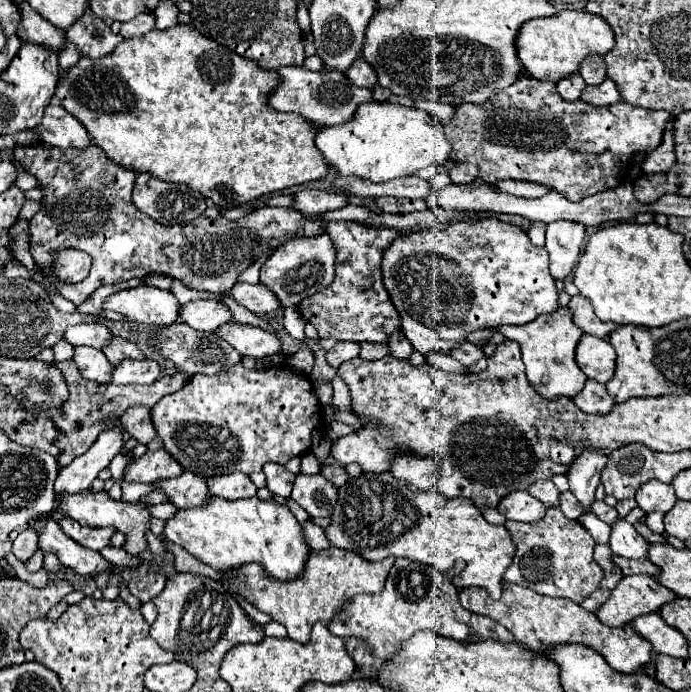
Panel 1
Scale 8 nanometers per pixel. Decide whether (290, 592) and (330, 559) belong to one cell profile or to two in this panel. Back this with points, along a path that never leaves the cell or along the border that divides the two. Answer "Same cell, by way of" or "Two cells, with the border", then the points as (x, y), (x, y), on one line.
Same cell, by way of (311, 578)

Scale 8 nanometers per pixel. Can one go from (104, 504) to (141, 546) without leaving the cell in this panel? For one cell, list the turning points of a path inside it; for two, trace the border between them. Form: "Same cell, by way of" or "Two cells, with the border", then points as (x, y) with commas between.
Same cell, by way of (131, 522)

